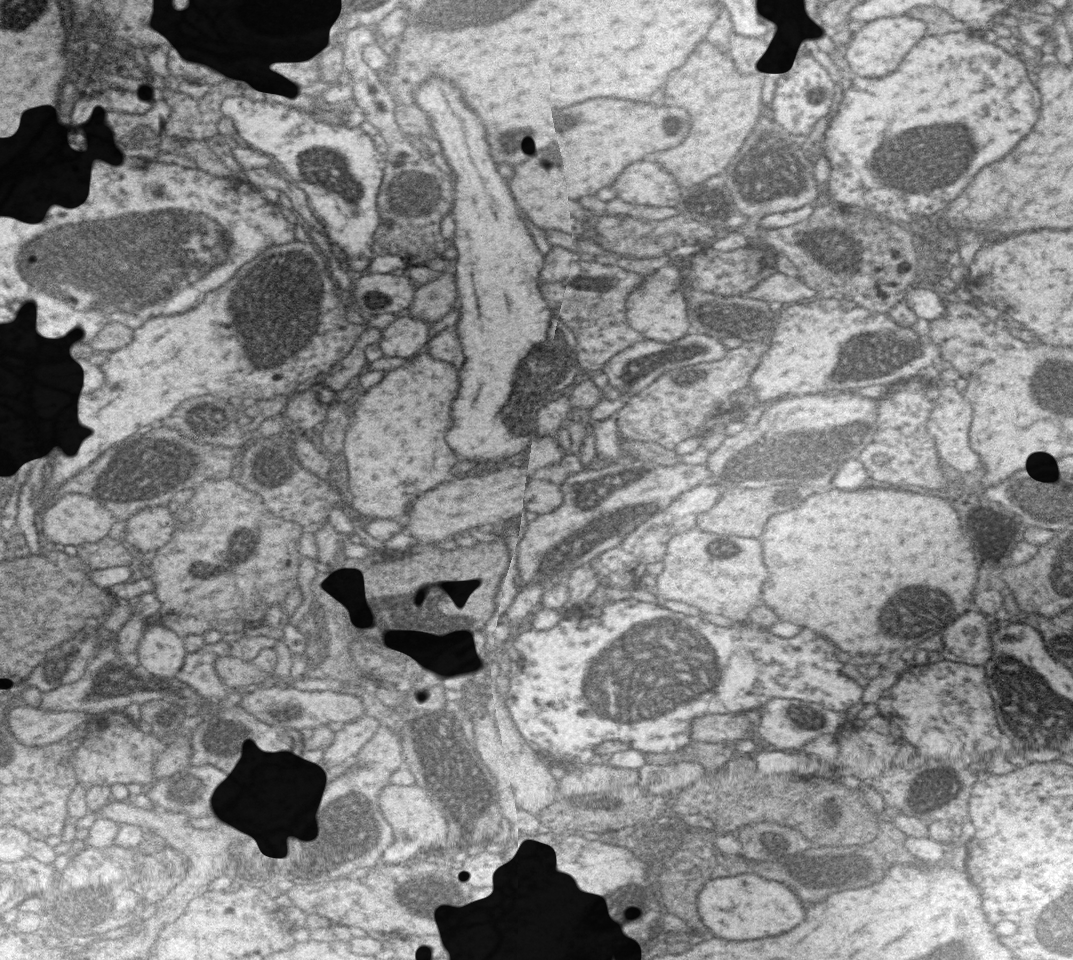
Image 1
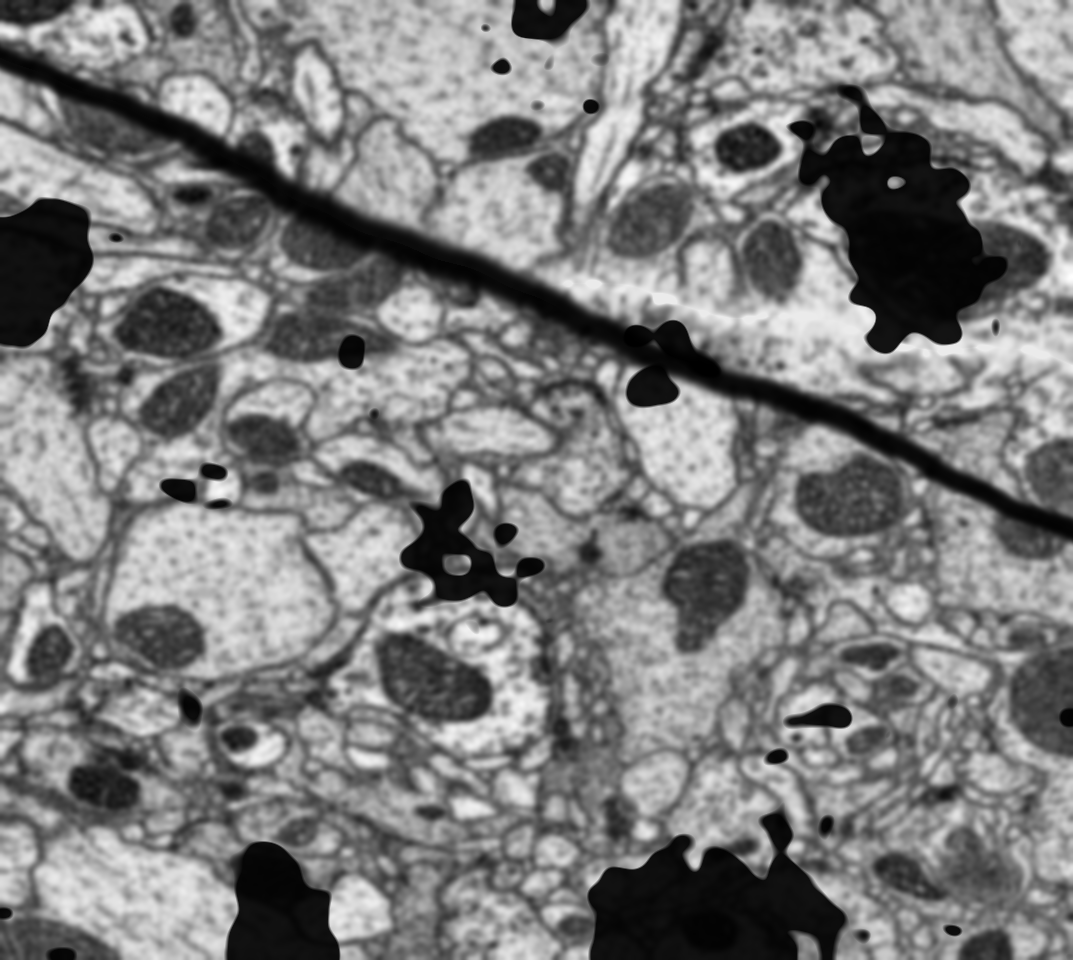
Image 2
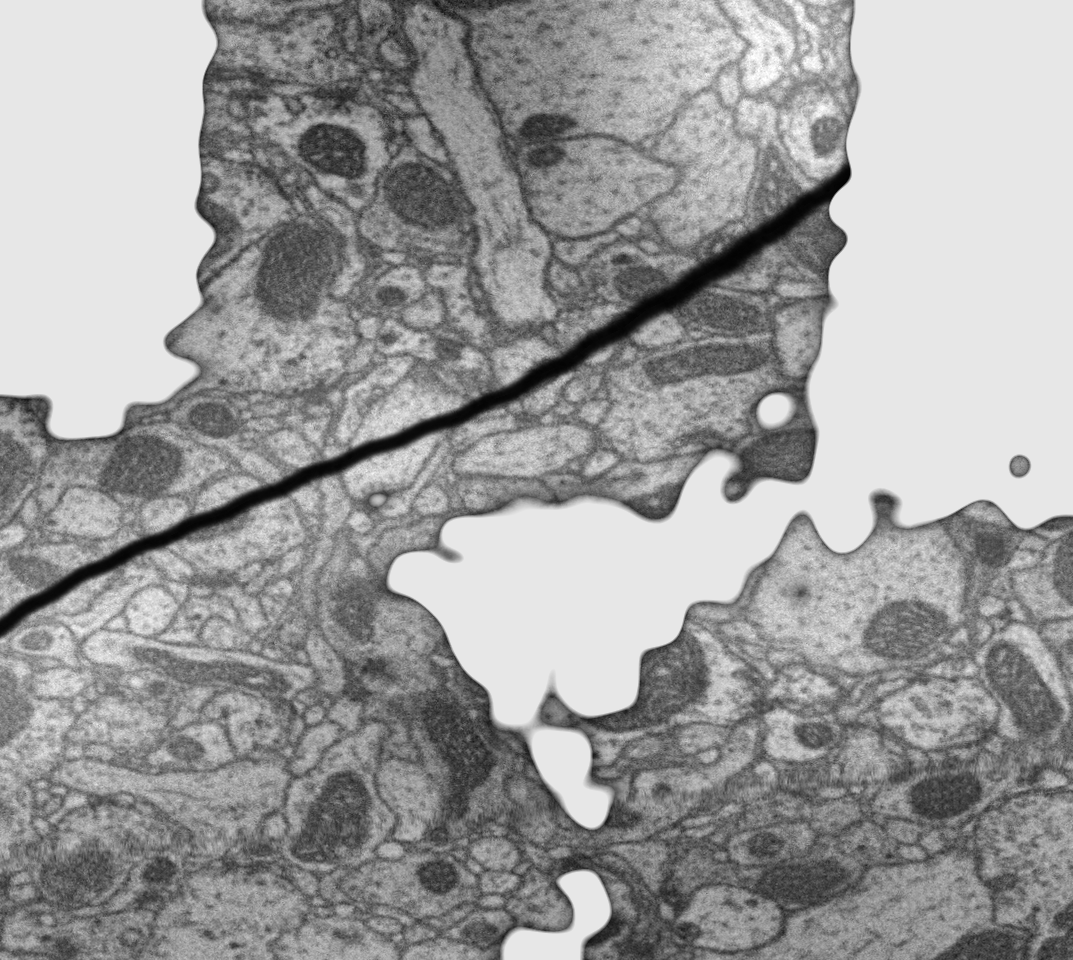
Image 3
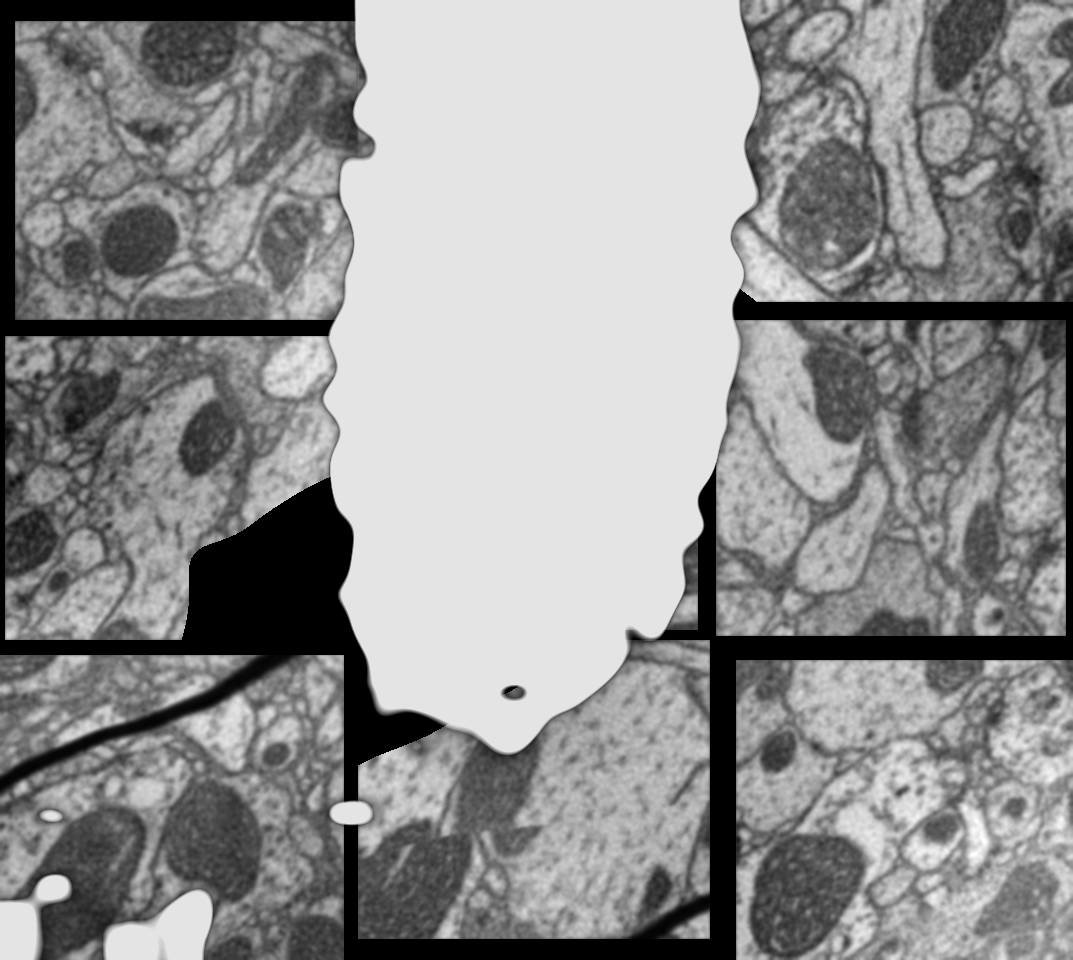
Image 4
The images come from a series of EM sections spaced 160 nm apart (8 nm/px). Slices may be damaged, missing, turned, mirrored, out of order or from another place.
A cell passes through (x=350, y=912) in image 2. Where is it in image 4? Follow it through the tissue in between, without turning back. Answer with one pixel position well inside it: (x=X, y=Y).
(x=312, y=357)

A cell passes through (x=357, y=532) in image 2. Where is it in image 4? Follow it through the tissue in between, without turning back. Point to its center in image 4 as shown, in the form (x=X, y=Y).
(x=784, y=777)

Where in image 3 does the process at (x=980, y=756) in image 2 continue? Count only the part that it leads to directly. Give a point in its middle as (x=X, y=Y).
(x=217, y=809)

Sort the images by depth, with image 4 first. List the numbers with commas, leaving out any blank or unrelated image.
4, 1, 3, 2

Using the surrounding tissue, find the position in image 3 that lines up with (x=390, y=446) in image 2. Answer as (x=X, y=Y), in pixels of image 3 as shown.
(x=674, y=457)

